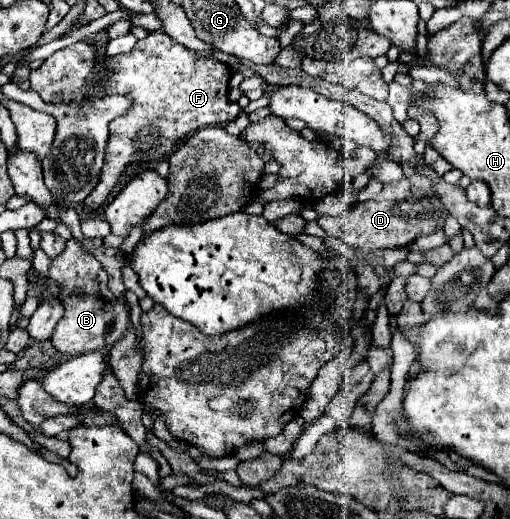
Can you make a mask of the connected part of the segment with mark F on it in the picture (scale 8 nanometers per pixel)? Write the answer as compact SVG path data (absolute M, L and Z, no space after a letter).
M161 30L147 34L129 54L107 58L105 66L109 70L109 80L99 80L99 94L129 94L133 96L133 106L127 116L111 122L101 178L85 200L85 206L91 210L97 210L105 202L127 164L155 164L161 156L173 152L175 144L189 134L199 128L231 122L241 112L239 104L227 98L231 78L229 66L213 58L197 56Z

